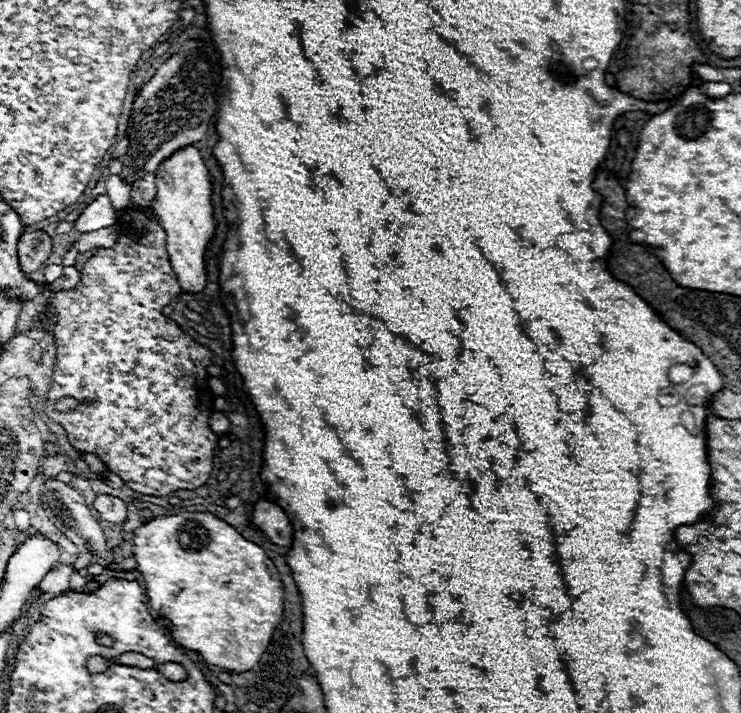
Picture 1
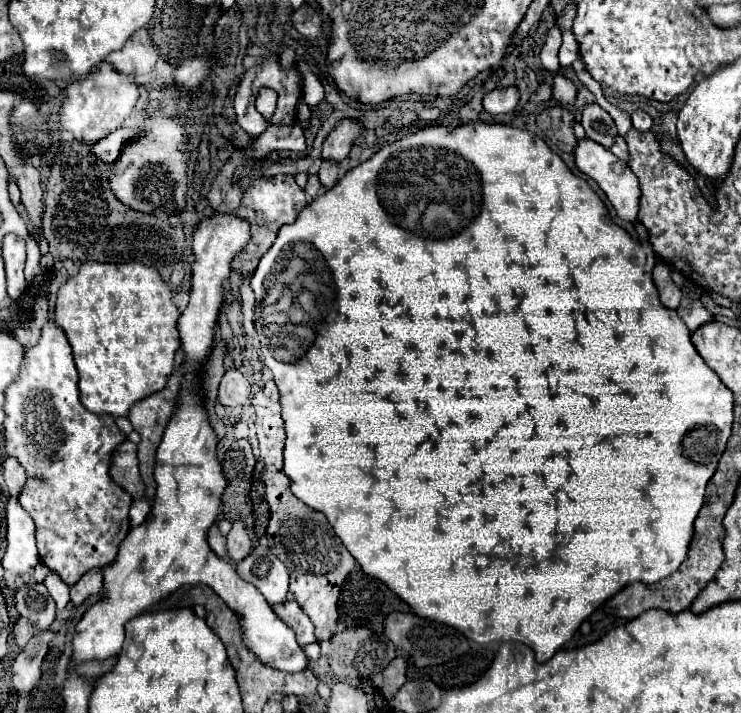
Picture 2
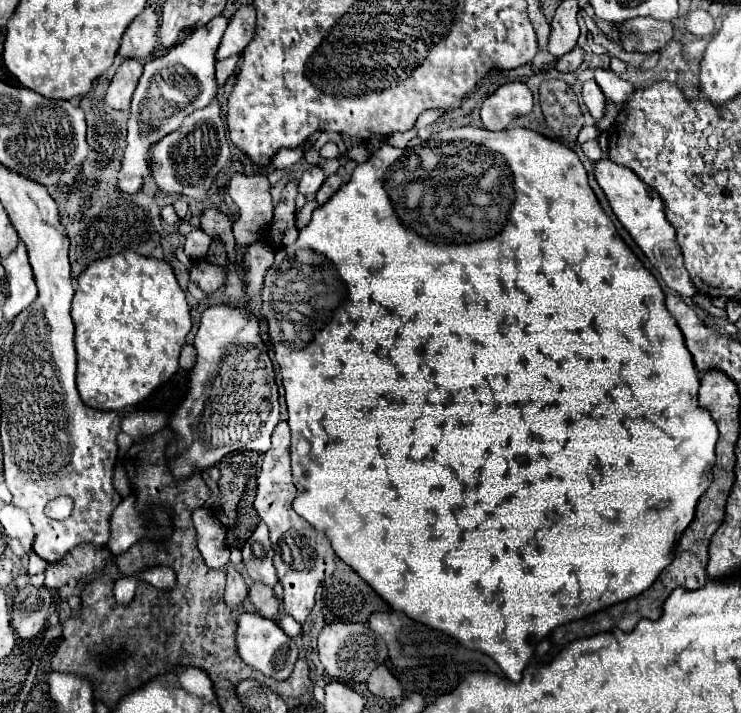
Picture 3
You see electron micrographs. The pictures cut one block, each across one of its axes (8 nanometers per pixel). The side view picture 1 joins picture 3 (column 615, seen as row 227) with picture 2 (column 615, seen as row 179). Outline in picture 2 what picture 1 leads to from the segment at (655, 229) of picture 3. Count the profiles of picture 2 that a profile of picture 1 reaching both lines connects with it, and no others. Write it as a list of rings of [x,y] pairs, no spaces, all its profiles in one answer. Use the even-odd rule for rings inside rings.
[[[582,138],[578,140],[578,146],[574,150],[574,158],[576,158],[576,166],[580,172],[584,172],[586,176],[594,178],[598,182],[598,186],[606,192],[608,200],[612,202],[612,206],[616,208],[616,214],[622,218],[622,220],[628,220],[628,222],[634,222],[636,214],[638,214],[638,198],[640,198],[640,188],[638,188],[638,178],[634,176],[634,172],[630,170],[628,164],[624,164],[622,168],[618,168],[620,160],[610,152],[610,150],[604,150],[604,146],[588,140],[588,138]]]

